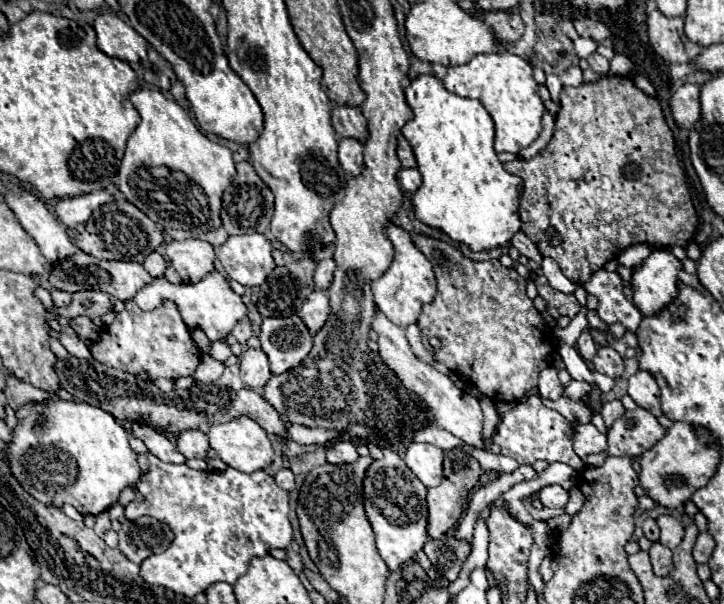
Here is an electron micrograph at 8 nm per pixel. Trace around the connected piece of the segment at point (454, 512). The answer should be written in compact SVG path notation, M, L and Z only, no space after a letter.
M454 448L444 452L444 476L438 488L428 488L428 534L430 538L442 538L448 530L456 526L464 512L464 504L468 502L472 490L478 486L480 464L472 458L464 448Z

